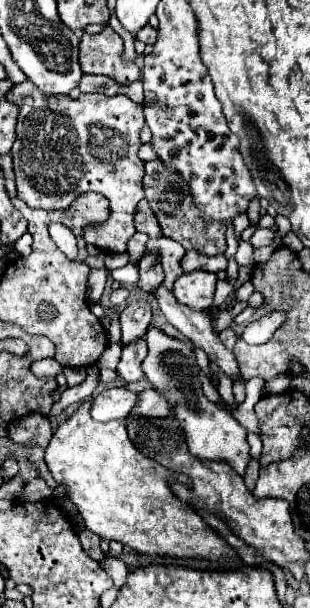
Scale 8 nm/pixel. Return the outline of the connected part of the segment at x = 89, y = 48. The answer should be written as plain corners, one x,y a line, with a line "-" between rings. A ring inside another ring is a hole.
110,26
98,34
84,32
80,40
80,66
84,74
102,74
118,84
140,80
140,68
134,62
122,62
122,38

